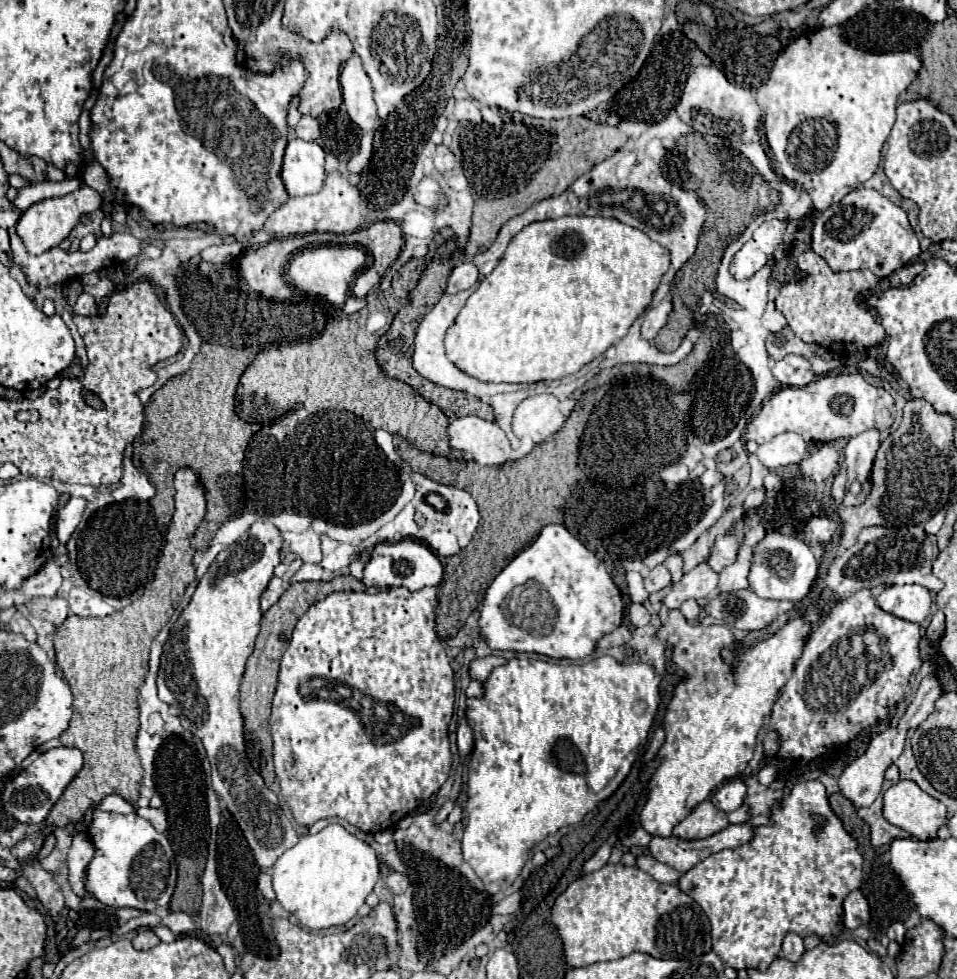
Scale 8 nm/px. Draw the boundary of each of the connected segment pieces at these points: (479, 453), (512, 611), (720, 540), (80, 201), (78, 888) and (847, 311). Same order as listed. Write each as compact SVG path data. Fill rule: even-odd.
M475 415L459 417L449 423L449 443L453 449L461 451L466 461L476 461L481 465L503 465L513 459L513 449L507 435L493 421L485 421Z
M547 525L537 541L523 549L489 585L481 607L479 627L491 649L541 653L551 659L583 659L595 651L595 643L615 631L623 619L621 593L605 565L563 525Z
M743 513L741 519L729 531L725 531L721 537L717 537L717 541L715 541L713 549L711 549L711 555L705 559L707 565L715 573L721 573L725 567L735 563L737 551L743 545L743 539L745 539L745 535L749 531L749 523L751 523L751 515Z
M79 189L75 193L69 193L59 199L43 199L35 205L31 205L17 223L17 233L23 239L27 251L31 255L41 255L53 247L57 247L63 239L71 235L71 231L77 227L79 217L83 213L93 213L101 205L101 195L93 189Z
M77 833L73 837L73 845L69 849L69 857L67 857L67 865L69 865L69 883L75 895L79 897L87 897L87 889L85 889L85 877L87 877L87 867L91 863L91 859L95 857L95 847L89 839L87 833Z
M813 251L799 255L797 265L805 277L781 287L775 299L775 307L785 315L797 337L801 337L805 343L817 343L825 349L829 349L833 343L855 343L855 353L883 343L887 333L875 321L871 309L863 303L863 297L875 291L879 285L879 279L871 271L835 273Z

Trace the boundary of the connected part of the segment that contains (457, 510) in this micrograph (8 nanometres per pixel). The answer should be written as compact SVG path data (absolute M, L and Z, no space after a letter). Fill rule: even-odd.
M437 483L437 493L445 499L445 509L437 511L435 507L427 505L427 517L425 517L427 521L423 525L425 531L447 529L459 539L461 547L469 545L479 525L479 509L475 499L463 489L439 483Z

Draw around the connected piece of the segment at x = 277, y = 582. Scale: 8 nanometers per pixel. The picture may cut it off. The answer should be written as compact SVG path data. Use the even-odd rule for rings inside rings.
M273 577L271 583L269 583L269 587L265 589L265 593L261 595L261 611L265 613L271 605L275 605L279 601L279 597L283 595L283 591L285 591L283 581L279 577Z

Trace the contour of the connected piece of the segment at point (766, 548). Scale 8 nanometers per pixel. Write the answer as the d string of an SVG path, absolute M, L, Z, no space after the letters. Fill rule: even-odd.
M767 533L765 539L755 547L753 565L749 571L749 587L763 599L799 603L811 591L817 571L819 563L815 561L811 549L805 543L799 543L797 539L787 539L783 535Z

